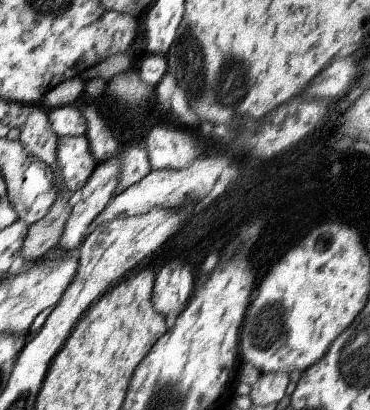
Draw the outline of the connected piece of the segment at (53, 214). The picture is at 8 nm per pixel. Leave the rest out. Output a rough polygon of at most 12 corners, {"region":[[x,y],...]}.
{"region":[[63,182],[49,212],[28,225],[20,256],[35,261],[58,246],[72,194]]}

